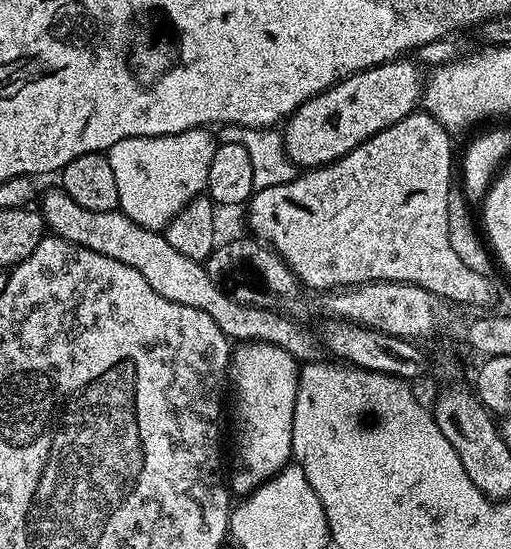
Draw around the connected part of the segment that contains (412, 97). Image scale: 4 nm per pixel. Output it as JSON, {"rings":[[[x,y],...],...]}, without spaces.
{"rings":[[[397,59],[352,73],[299,105],[283,126],[285,153],[305,170],[329,165],[354,151],[368,137],[409,117],[421,104],[426,80],[412,59]]]}

